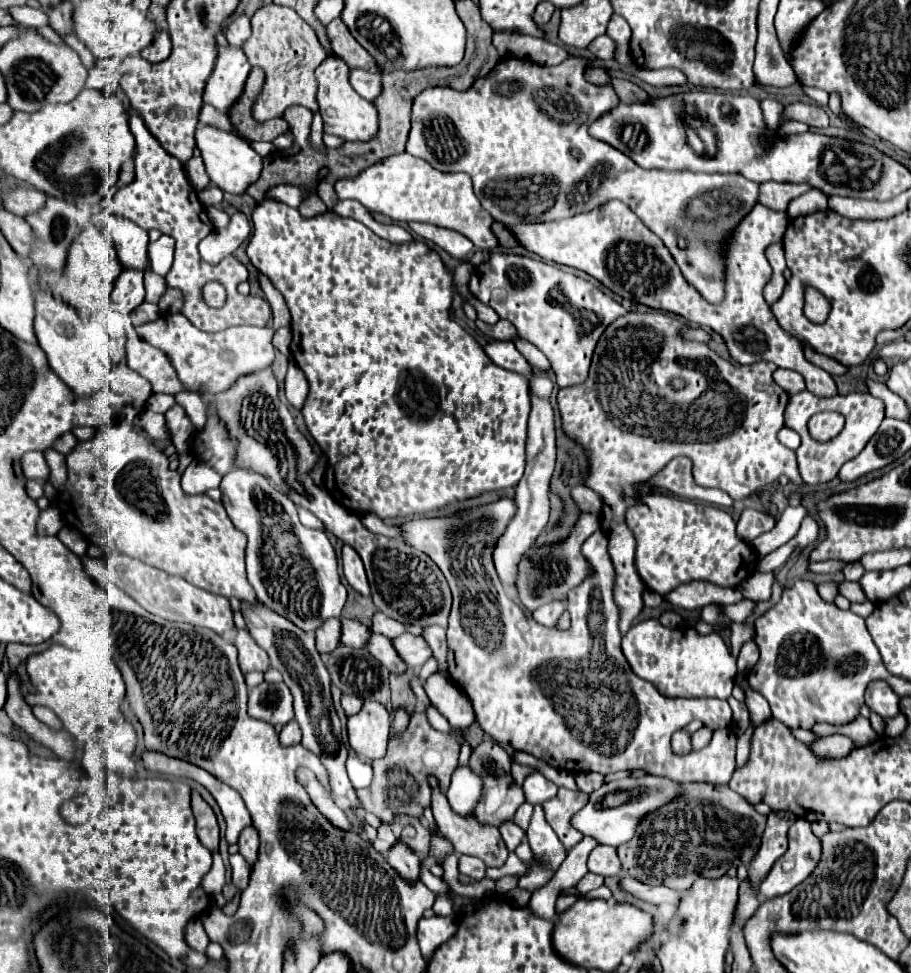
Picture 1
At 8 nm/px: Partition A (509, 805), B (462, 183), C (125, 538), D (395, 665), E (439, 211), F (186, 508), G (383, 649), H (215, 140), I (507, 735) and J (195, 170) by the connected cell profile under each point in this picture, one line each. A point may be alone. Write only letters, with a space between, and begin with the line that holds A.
A
B E
C F
D G
H
I
J

